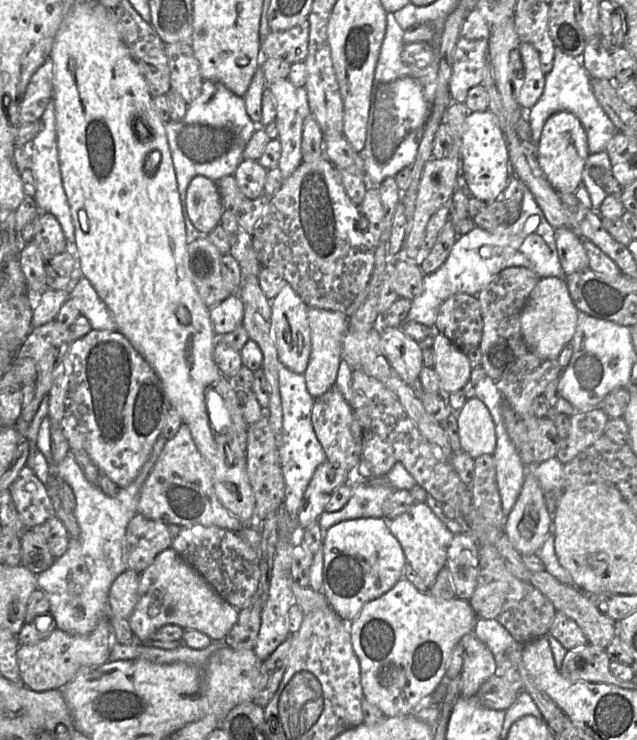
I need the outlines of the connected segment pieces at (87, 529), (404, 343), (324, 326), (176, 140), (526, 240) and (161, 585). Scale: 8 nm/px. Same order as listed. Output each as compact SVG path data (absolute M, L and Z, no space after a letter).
M158 436L149 458L136 478L127 487L119 488L114 497L106 496L98 486L88 482L70 452L54 466L55 475L68 483L74 493L76 506L73 514L80 528L80 538L70 538L67 551L56 558L50 568L36 575L37 587L49 599L49 612L56 621L56 628L70 634L87 635L95 629L104 615L110 618L110 586L117 576L127 570L124 549L126 527L137 514L141 489L166 441L166 438Z
M381 325L382 352L395 374L406 384L419 379L424 366L419 343L403 332L401 327Z
M308 307L308 319L311 333L311 351L304 377L307 390L313 398L327 392L337 378L341 358L341 342L348 330L348 317L342 312Z
M204 80L200 95L188 104L184 119L180 122L169 121L164 123L164 127L176 173L189 243L202 236L191 223L187 212L186 192L190 181L197 175L215 182L225 176L234 175L243 160L243 151L259 125L247 114L243 97L234 94L220 82Z
M525 186L520 216L515 223L499 226L491 233L475 226L468 233L457 237L440 268L424 274L423 291L412 300L406 321L434 327L438 309L446 299L457 293L477 296L500 271L509 267L528 268L540 278L565 277L558 258L555 230Z
M171 547L159 553L152 563L139 575L138 601L128 618L136 642L143 643L163 625L175 624L183 629L198 630L213 641L223 641L238 618L239 610L222 598L191 565L184 561Z

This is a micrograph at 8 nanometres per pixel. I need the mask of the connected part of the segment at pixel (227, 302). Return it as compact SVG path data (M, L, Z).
M232 293L211 308L209 313L216 336L223 336L242 325L244 304L238 293Z

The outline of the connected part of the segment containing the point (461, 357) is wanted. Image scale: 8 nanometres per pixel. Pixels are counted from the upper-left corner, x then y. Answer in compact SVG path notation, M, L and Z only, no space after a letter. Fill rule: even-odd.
M439 332L433 334L433 369L439 377L441 394L462 390L470 380L471 365L467 354Z

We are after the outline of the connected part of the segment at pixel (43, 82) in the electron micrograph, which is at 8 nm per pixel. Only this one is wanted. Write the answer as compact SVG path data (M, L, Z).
M47 59L32 75L20 103L20 123L41 119L47 104L53 97L54 64Z

